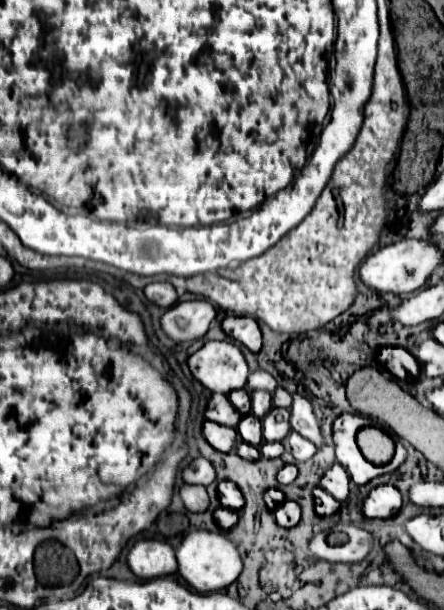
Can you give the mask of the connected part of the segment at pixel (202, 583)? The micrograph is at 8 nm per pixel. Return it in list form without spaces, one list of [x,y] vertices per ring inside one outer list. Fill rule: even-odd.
[[[193,531],[181,541],[175,553],[177,553],[177,563],[179,563],[179,575],[199,593],[211,593],[211,591],[219,591],[231,585],[243,569],[243,563],[235,545],[223,533]]]

